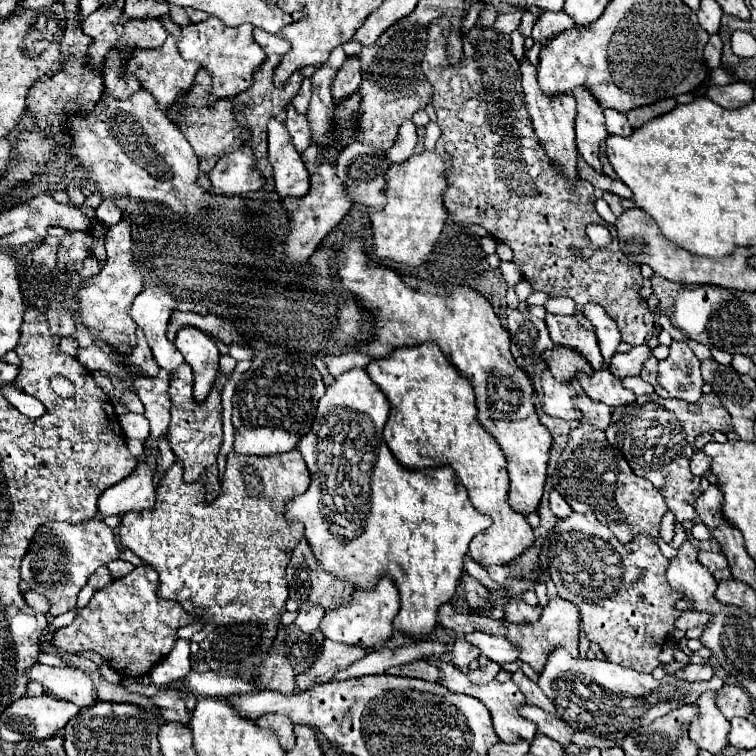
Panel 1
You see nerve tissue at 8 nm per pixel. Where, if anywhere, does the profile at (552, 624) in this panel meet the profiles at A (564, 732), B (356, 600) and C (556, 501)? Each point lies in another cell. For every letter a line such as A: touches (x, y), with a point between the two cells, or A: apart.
A: apart
B: apart
C: apart

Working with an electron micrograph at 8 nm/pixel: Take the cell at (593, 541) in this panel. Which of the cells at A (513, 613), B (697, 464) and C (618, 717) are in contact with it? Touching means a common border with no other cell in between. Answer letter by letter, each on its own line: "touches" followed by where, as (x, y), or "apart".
A: apart
B: apart
C: touches (628, 666)

